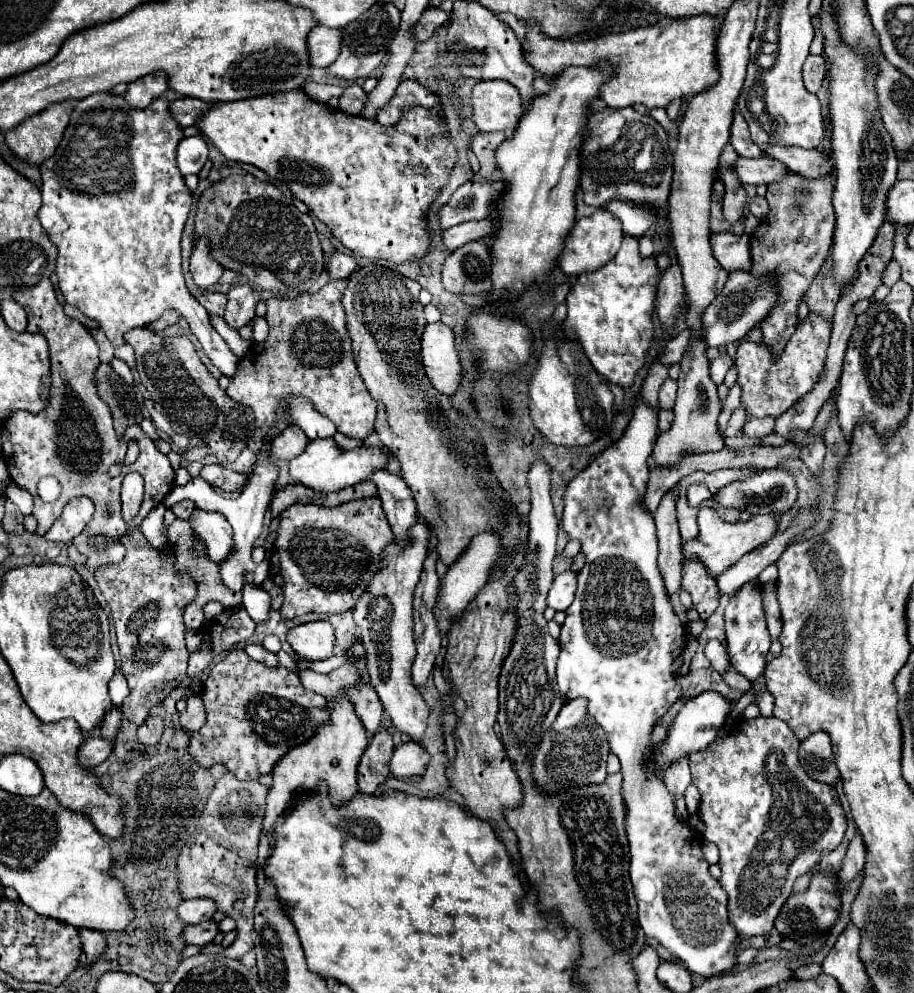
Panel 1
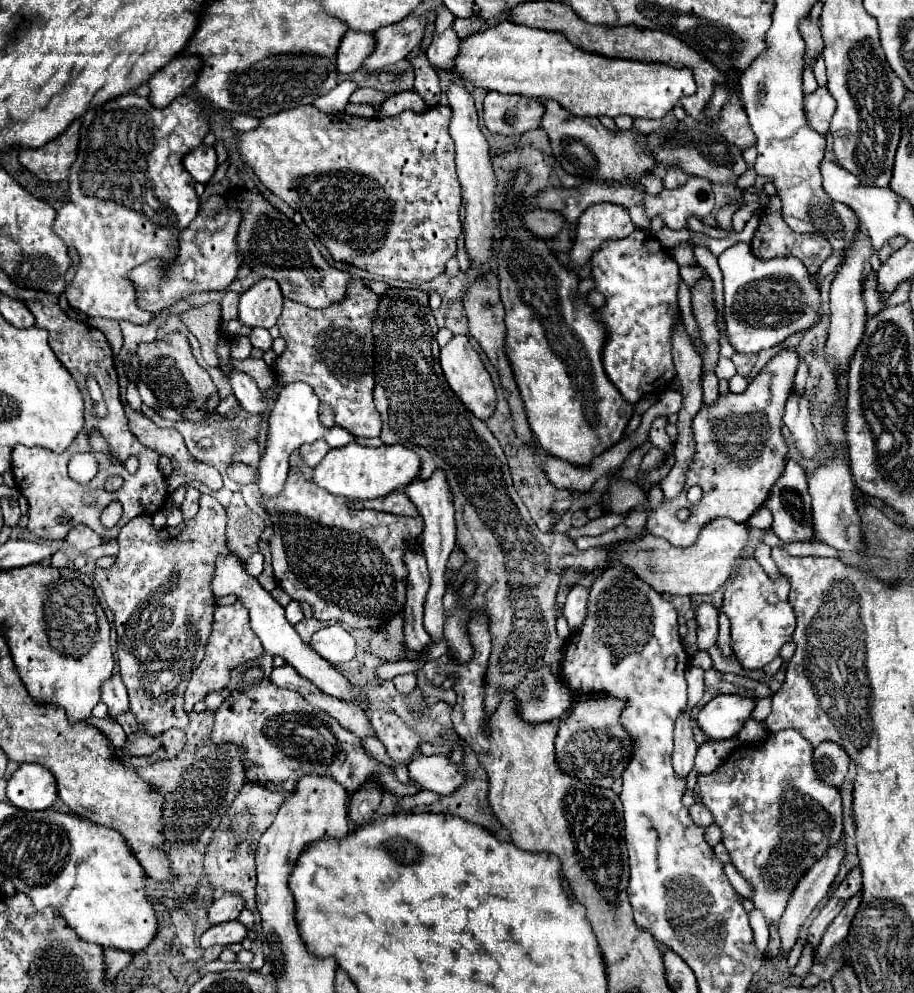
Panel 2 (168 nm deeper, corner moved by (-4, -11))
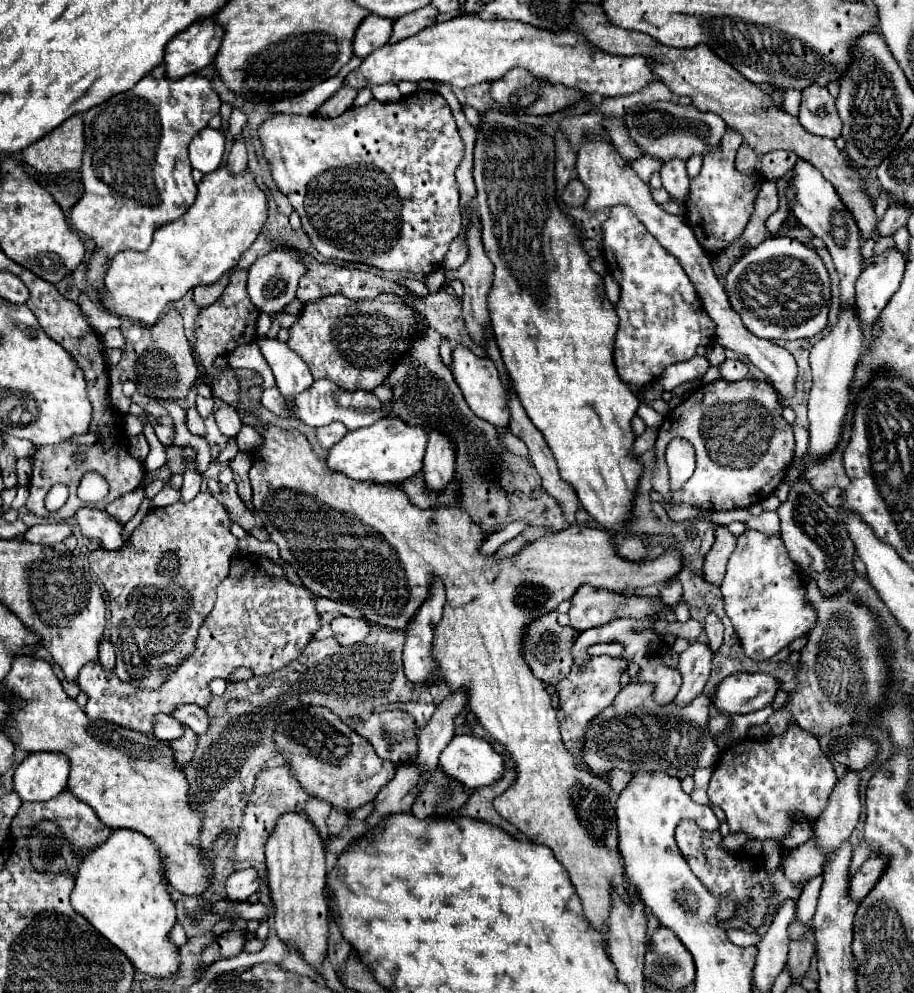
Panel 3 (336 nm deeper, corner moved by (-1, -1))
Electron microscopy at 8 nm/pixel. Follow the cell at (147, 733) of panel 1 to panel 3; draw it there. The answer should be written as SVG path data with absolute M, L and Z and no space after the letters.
M190 728L184 730L184 736L182 736L182 738L170 742L170 748L174 750L176 762L178 762L180 766L188 766L188 764L190 764L192 754L194 754L194 750L196 750L196 742L198 742L198 736L196 736Z

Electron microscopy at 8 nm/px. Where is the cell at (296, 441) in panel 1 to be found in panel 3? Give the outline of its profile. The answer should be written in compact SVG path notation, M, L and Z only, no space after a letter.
M334 422L334 424L328 424L328 426L316 430L316 438L318 438L318 442L320 442L324 448L332 448L332 446L334 446L336 442L340 442L346 434L348 434L348 428L346 428L342 422Z

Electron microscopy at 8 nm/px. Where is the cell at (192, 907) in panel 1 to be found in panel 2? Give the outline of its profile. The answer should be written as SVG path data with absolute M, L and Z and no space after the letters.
M223 894L221 898L213 900L213 904L207 908L207 920L211 926L237 920L239 912L243 910L243 898L233 896L233 894Z

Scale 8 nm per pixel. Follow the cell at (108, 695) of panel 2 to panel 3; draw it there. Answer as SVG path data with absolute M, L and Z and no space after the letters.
M106 638L100 640L98 660L100 660L100 664L102 664L106 670L112 670L112 668L114 668L114 660L116 660L116 658L114 658L114 646L112 646L112 642L106 640Z

